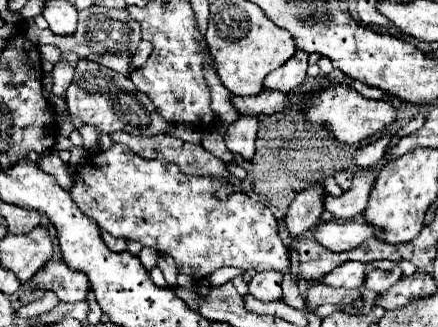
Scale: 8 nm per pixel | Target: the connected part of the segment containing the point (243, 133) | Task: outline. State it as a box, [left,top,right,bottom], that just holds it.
[224,115,258,161]

